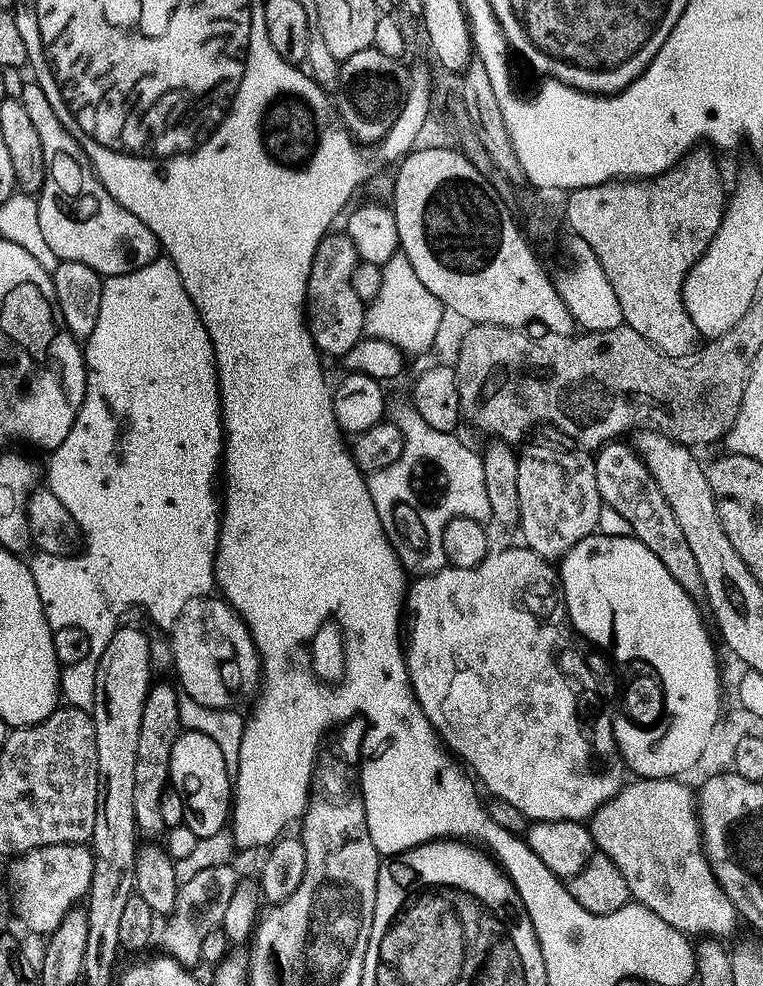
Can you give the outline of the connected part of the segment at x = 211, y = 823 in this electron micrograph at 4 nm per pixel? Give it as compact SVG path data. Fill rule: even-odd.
M181 731L174 742L170 770L171 787L184 799L184 824L193 832L193 837L205 840L225 831L234 799L234 780L218 742L201 732Z

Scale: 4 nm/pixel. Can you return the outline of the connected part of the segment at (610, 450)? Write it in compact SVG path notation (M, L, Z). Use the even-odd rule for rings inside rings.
M609 442L595 453L596 477L598 478L598 494L601 501L607 507L618 510L622 518L626 518L631 535L641 540L654 554L666 570L674 577L674 582L682 586L694 598L704 595L704 583L702 574L698 571L698 562L686 543L686 537L682 534L678 522L674 522L674 510L666 502L662 490L658 488L658 482L650 474L650 470L644 464L644 459L636 451L631 443Z

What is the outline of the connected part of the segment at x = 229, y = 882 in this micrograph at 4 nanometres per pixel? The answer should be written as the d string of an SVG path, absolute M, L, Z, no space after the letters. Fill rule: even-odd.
M231 863L216 866L210 870L202 870L202 874L198 874L195 878L190 878L190 882L186 882L180 886L178 890L178 898L176 899L176 909L172 915L167 917L165 926L162 928L162 936L164 932L164 948L163 951L176 959L185 968L195 969L195 964L199 962L200 955L204 952L204 943L208 940L208 935L212 931L219 929L224 922L224 915L226 914L226 906L230 906L230 898L236 892L238 883L238 875L232 869Z

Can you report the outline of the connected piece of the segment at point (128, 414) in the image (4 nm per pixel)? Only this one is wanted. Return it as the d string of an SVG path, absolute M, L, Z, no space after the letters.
M167 258L154 259L138 270L121 276L109 276L104 280L102 310L98 310L98 326L94 328L94 334L88 336L82 351L86 365L86 394L78 410L78 418L74 418L74 426L70 426L70 434L66 434L66 442L62 442L62 446L58 446L51 453L52 461L48 464L48 472L46 468L46 484L48 480L47 487L58 498L58 502L62 502L62 506L70 510L74 522L80 527L84 553L81 556L76 556L77 554L67 556L36 554L36 557L30 560L30 567L38 586L38 598L42 598L48 625L53 630L77 628L90 638L89 659L63 667L60 691L63 701L69 707L91 713L97 700L98 661L105 654L112 635L115 634L117 628L121 627L120 615L124 612L124 604L137 604L138 607L144 608L145 614L158 627L168 630L178 618L178 614L186 610L186 602L197 600L200 596L207 596L213 591L216 583L216 551L220 545L222 504L218 499L217 485L215 488L212 483L215 480L217 483L218 469L221 467L224 455L224 418L220 415L220 377L212 339L190 294L186 294L186 286L182 286L182 278L178 270Z

